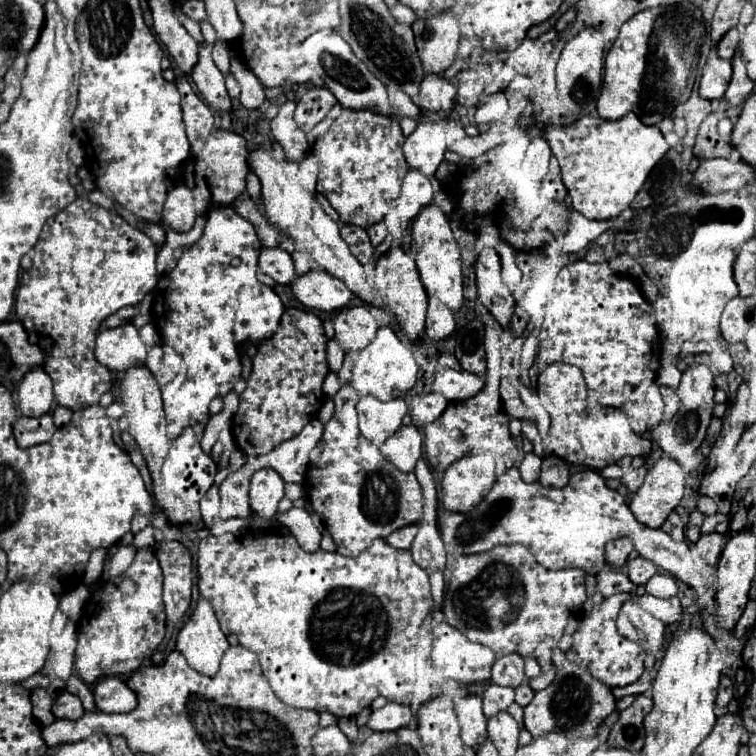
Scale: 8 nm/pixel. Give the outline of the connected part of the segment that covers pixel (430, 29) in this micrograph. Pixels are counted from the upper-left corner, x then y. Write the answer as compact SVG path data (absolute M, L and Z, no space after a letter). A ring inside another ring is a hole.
M449 13L433 19L415 19L411 29L417 39L417 53L425 71L441 73L443 69L449 69L457 57L457 45L461 39L457 19Z

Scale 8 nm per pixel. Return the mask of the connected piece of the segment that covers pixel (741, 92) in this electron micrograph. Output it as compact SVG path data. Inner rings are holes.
M737 49L737 55L733 57L733 75L729 79L729 87L725 89L723 97L729 105L739 105L751 93L751 87L753 87L753 83L745 75L745 63L743 63L741 53Z

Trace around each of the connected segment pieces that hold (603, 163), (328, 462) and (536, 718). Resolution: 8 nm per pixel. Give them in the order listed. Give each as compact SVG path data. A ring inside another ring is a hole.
M627 113L617 121L585 115L571 125L533 125L529 135L537 137L539 131L559 161L571 207L587 219L615 219L631 205L651 167L669 149L659 129L641 123L635 113Z
M349 383L341 385L333 397L337 405L335 415L325 423L323 437L311 451L305 477L307 499L329 529L337 553L345 557L357 557L373 539L385 539L405 525L415 525L423 515L423 491L415 475L411 471L397 471L397 467L381 455L379 447L361 435L355 409L359 399L361 395L357 395Z
M561 649L553 651L553 667L555 667L555 679L553 683L537 691L533 701L523 709L523 727L533 735L539 737L547 731L563 731L577 737L593 737L597 733L599 723L615 711L615 695L611 687L589 675L583 665L575 665L565 657Z

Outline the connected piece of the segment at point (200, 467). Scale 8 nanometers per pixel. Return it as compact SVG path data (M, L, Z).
M187 427L177 439L171 441L171 449L169 449L167 459L163 463L163 469L161 469L163 489L177 495L183 503L199 501L207 493L207 489L213 485L217 469L219 469L217 463L199 447L195 431L191 427Z

